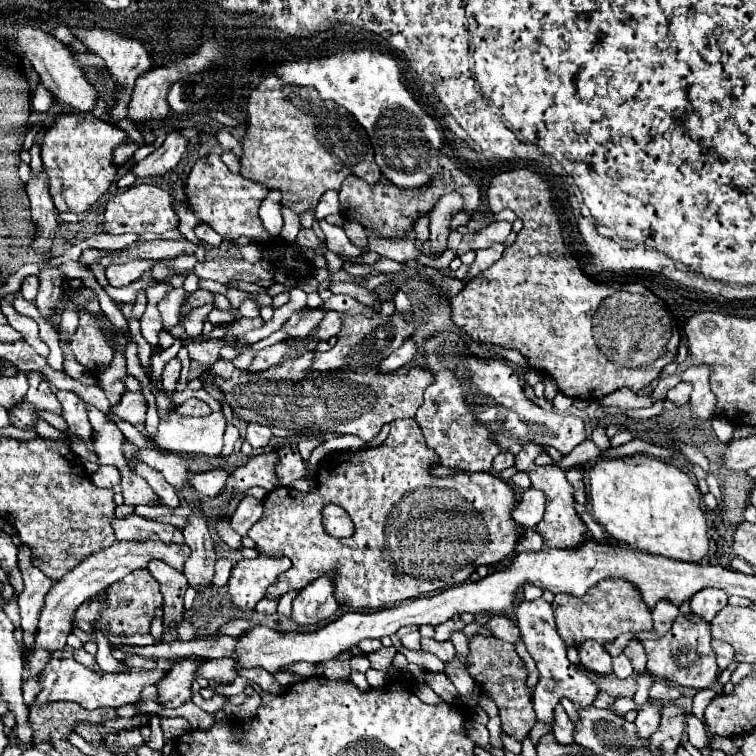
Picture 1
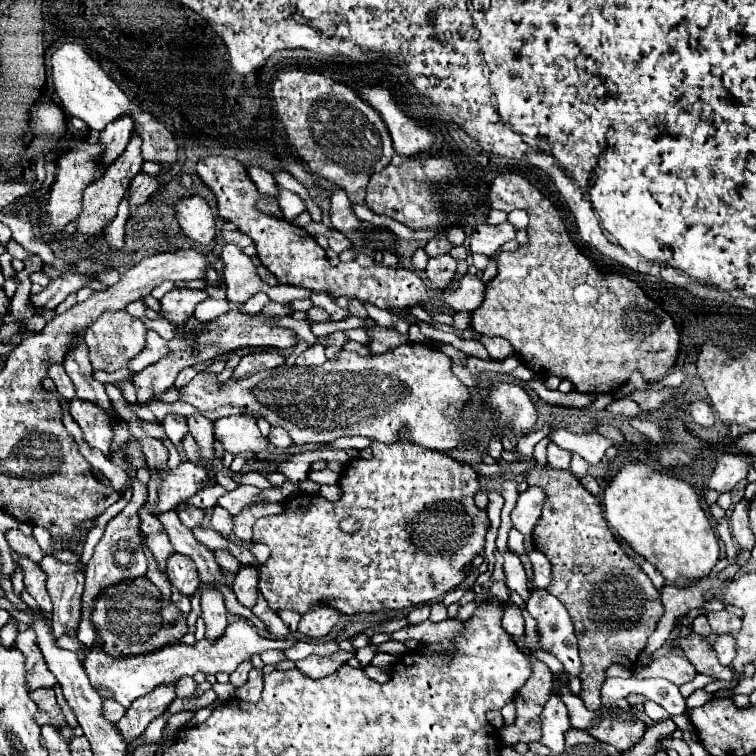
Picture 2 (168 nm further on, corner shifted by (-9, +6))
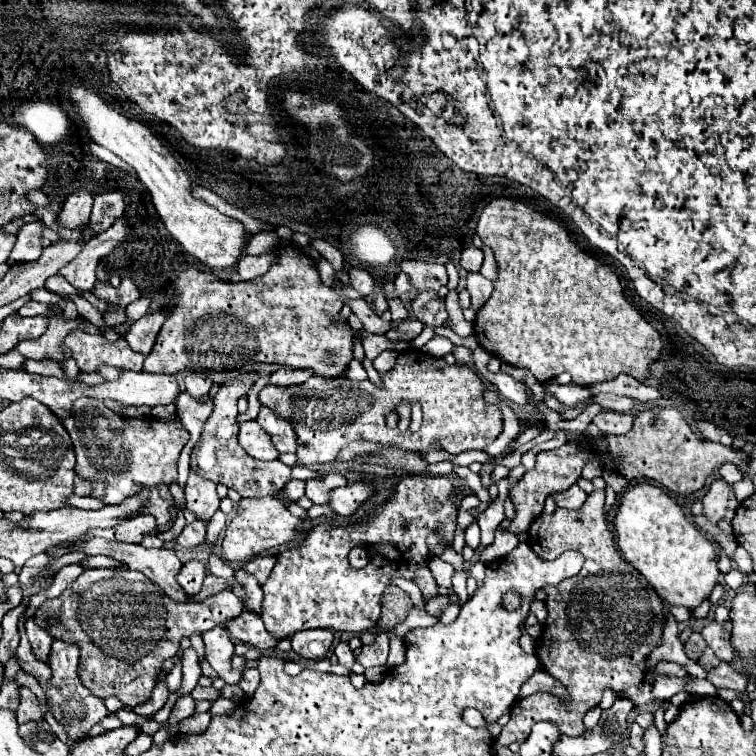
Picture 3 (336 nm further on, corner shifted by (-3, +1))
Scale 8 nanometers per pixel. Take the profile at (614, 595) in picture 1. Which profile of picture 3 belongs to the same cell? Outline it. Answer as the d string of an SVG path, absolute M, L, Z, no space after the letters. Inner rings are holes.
M595 490L579 510L557 508L553 514L541 514L529 528L527 544L539 558L555 560L565 550L579 550L585 556L585 566L577 576L559 586L545 588L549 616L541 636L535 640L535 656L541 668L569 690L569 702L547 692L515 702L511 720L497 738L501 746L525 742L531 726L541 720L553 722L561 734L583 734L583 716L587 710L599 706L605 688L621 696L629 686L641 686L645 682L647 658L661 644L665 624L663 602L653 586L621 558L613 542L613 532L607 526L603 504L605 492Z

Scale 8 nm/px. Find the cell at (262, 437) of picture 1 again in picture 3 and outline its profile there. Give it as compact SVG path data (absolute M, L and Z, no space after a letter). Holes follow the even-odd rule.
M261 408L257 422L267 430L267 434L271 436L271 440L279 452L297 450L297 434L295 434L291 422L281 418L277 412L273 412L269 408Z

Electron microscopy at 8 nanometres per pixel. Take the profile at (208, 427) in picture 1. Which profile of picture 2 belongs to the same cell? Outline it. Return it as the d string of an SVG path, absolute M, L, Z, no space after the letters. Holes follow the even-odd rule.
M231 415L221 417L213 425L215 439L221 441L223 449L229 453L241 451L265 451L267 439L259 433L257 421L251 415Z

